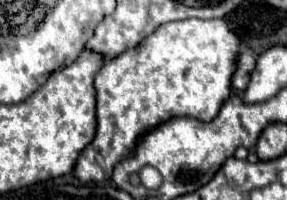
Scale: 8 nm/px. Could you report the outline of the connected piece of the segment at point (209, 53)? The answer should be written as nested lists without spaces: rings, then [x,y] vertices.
[[[183,19],[171,21],[161,25],[149,37],[145,37],[137,47],[127,49],[125,53],[105,61],[105,65],[95,75],[95,89],[97,89],[97,135],[95,139],[83,149],[77,165],[75,175],[79,181],[105,181],[111,177],[113,165],[133,149],[133,141],[145,129],[159,125],[171,117],[195,117],[199,121],[211,121],[223,101],[229,97],[231,91],[231,77],[237,69],[237,59],[243,49],[241,37],[229,29],[223,19]]]

